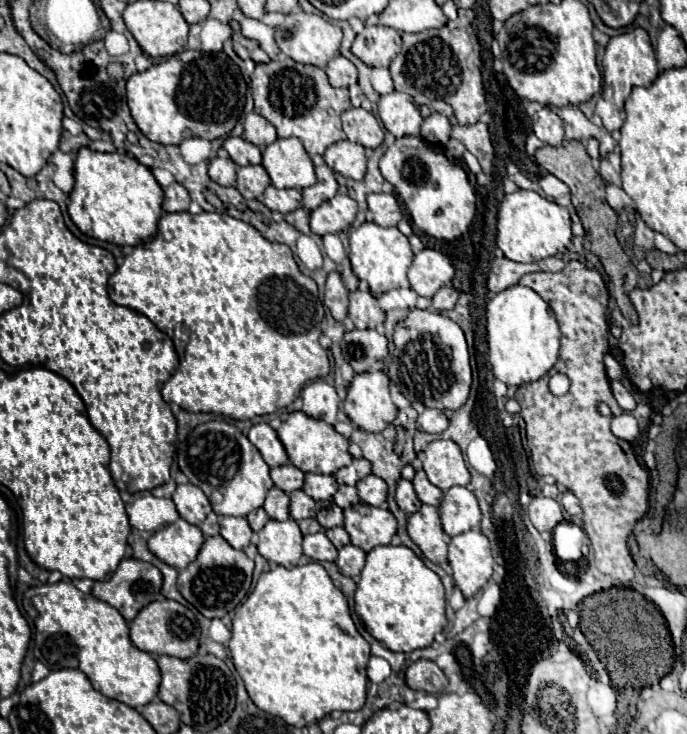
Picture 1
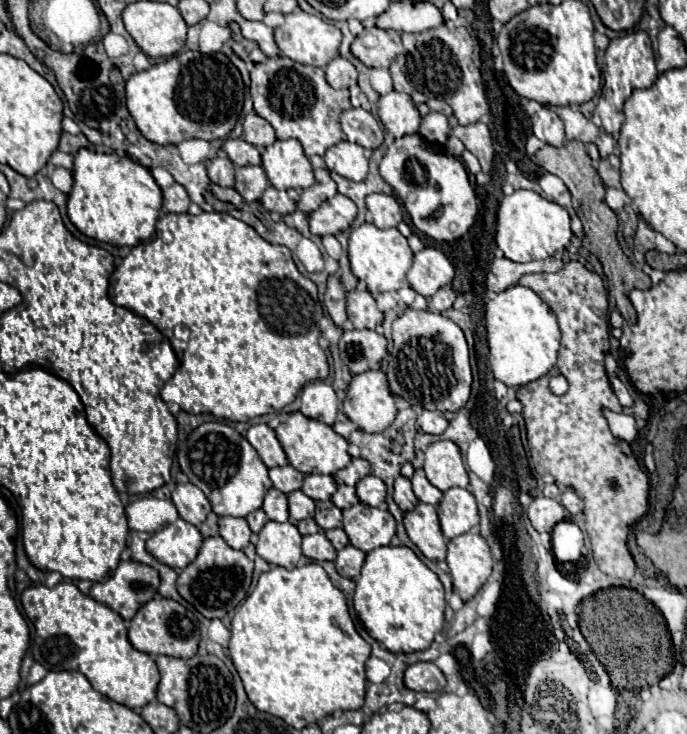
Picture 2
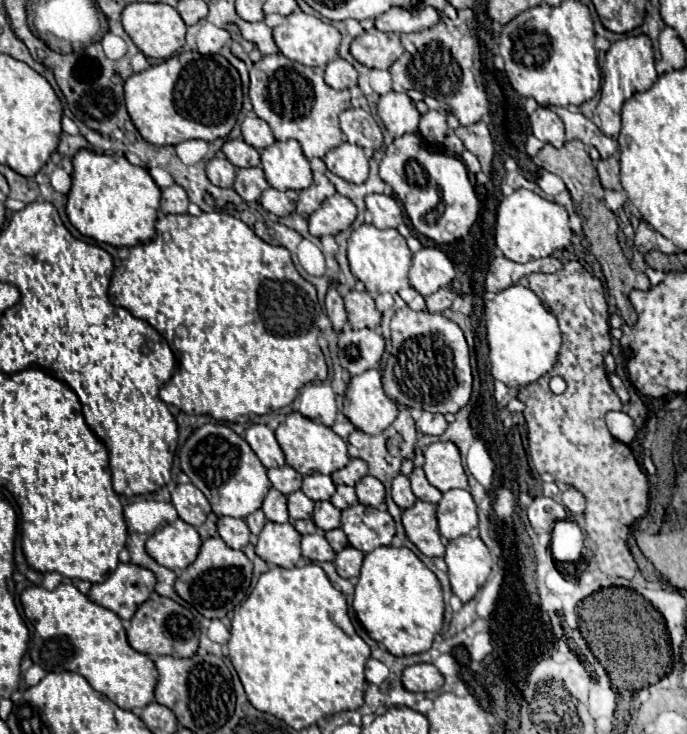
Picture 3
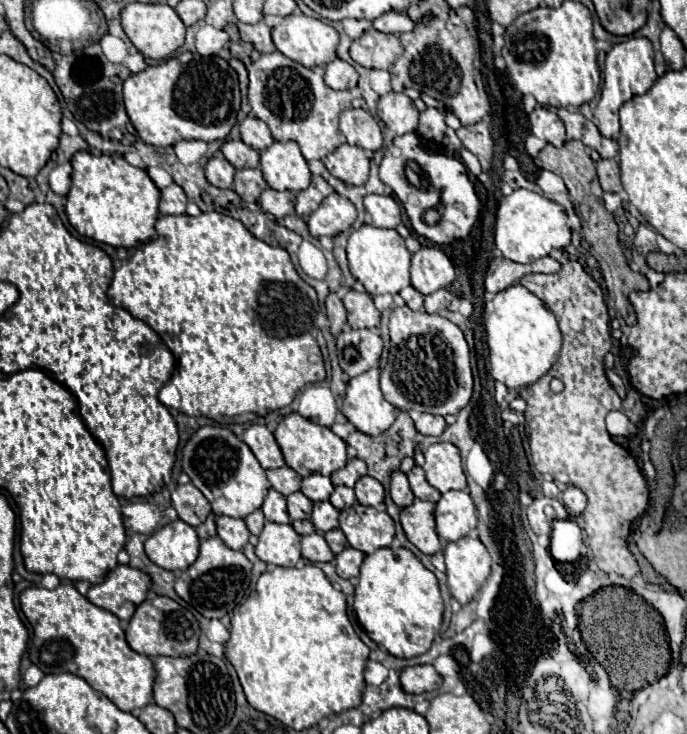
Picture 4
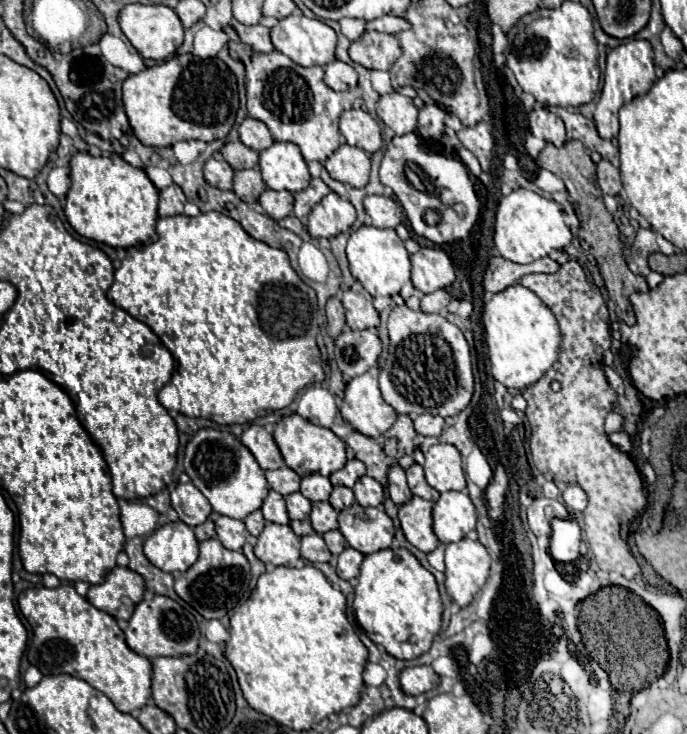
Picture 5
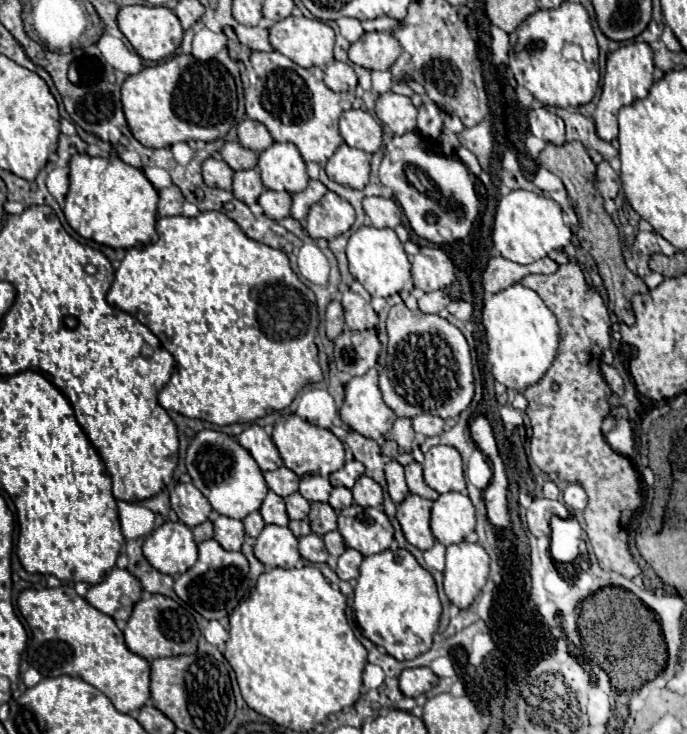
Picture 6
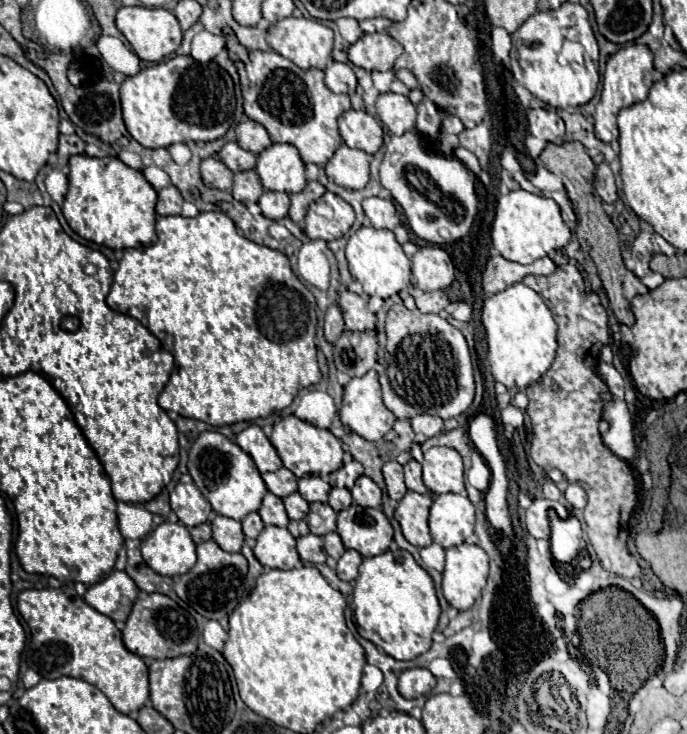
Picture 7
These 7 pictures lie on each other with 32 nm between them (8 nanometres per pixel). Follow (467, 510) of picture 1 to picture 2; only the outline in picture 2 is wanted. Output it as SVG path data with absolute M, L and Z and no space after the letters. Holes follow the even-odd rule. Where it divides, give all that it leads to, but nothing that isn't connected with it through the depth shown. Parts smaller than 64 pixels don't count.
M450 488L448 492L444 492L438 504L438 520L440 520L442 534L448 540L466 534L474 526L478 526L480 518L472 492L464 488Z

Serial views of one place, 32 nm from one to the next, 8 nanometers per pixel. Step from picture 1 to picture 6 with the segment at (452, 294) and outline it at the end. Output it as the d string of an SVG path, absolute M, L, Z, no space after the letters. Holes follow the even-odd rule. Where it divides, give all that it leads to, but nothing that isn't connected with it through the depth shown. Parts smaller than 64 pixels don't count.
M442 290L436 292L424 292L418 296L418 308L422 312L430 312L430 314L438 314L440 310L444 310L450 304L448 294L444 294Z

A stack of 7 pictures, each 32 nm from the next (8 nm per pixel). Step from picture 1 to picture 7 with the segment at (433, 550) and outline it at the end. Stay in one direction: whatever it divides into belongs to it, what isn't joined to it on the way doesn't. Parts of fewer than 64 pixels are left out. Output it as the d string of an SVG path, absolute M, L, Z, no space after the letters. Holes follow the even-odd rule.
M408 490L404 498L398 502L394 518L398 520L404 538L414 546L432 544L432 536L428 532L428 510L432 506L432 498L428 494Z

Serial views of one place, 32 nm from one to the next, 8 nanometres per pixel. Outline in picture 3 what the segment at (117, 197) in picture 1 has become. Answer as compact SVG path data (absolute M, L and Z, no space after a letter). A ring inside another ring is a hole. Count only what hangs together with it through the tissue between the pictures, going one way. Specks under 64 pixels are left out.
M80 150L74 158L72 188L68 192L66 212L70 224L88 238L106 242L112 246L138 246L156 236L154 224L160 208L160 188L152 180L146 168L132 166L124 156L94 154Z

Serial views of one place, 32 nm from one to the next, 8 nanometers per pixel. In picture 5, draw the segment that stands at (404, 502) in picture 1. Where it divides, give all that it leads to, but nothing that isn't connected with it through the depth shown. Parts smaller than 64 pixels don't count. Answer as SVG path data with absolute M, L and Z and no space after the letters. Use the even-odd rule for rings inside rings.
M392 464L388 468L388 492L390 498L396 506L408 502L408 496L412 496L408 484L406 484L406 476L404 476L404 468L400 464Z

